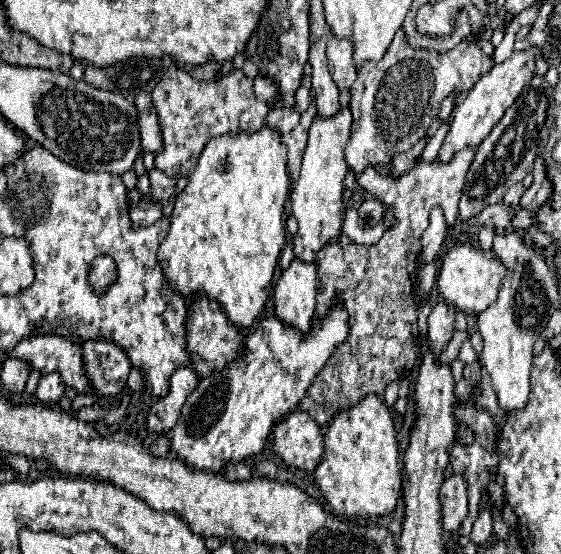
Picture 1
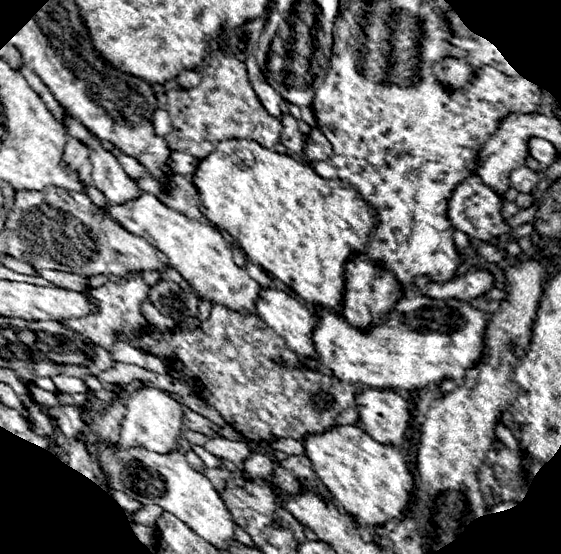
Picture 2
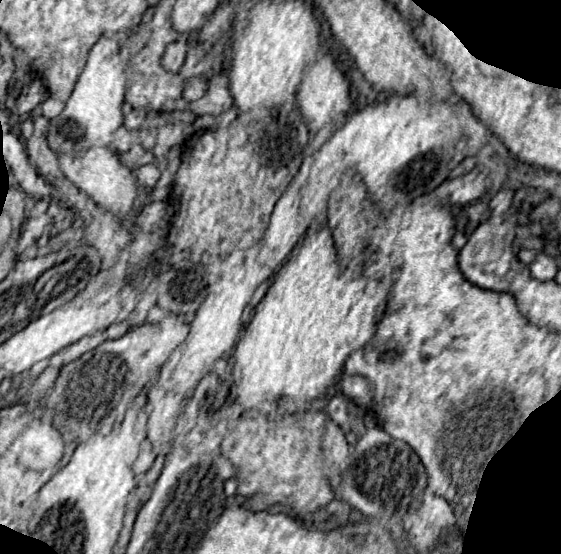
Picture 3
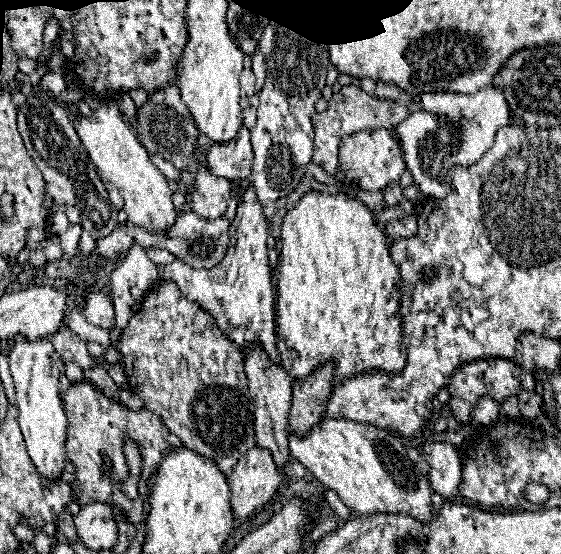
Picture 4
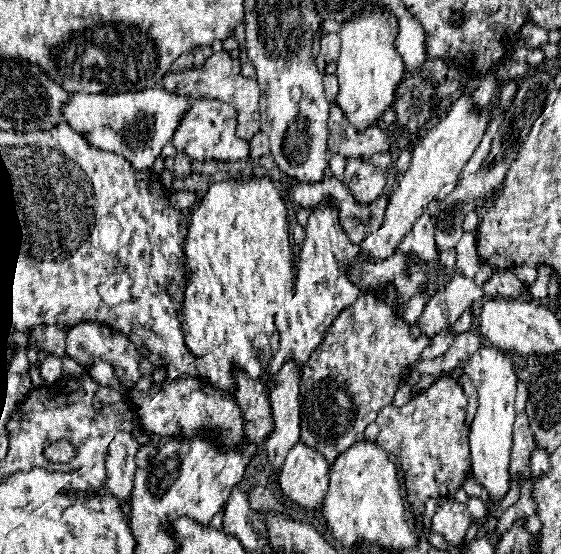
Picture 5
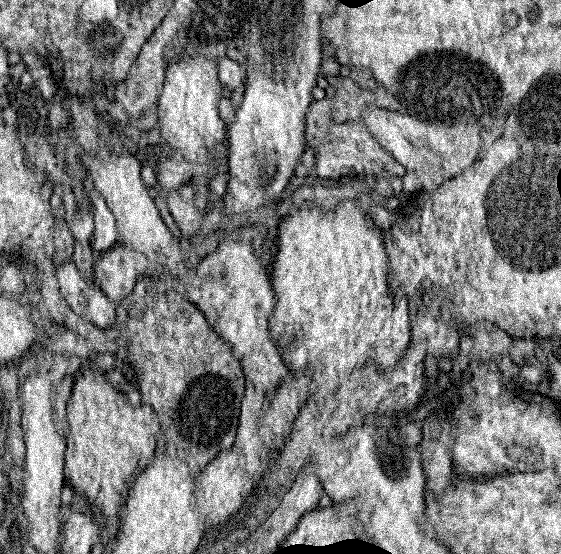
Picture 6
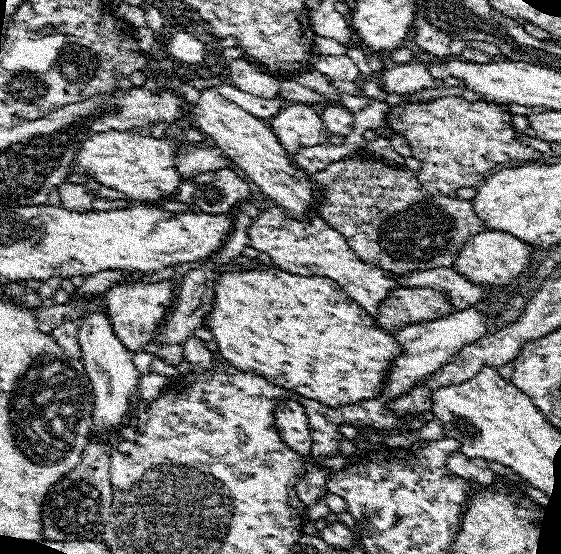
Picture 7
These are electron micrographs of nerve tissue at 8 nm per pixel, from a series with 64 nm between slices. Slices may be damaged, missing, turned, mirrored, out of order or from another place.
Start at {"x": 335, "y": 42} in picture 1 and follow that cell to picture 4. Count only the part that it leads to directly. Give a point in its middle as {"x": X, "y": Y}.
{"x": 247, "y": 81}

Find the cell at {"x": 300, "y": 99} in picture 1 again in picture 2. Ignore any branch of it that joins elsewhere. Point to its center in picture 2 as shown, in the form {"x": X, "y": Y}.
{"x": 132, "y": 167}

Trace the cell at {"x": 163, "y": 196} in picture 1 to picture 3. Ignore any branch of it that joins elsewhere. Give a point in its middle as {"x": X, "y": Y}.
{"x": 337, "y": 412}

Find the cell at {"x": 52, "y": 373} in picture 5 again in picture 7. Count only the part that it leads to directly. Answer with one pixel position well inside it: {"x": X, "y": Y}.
{"x": 337, "y": 534}

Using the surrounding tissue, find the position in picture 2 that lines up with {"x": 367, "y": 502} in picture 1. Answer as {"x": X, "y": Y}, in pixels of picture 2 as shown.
{"x": 384, "y": 496}

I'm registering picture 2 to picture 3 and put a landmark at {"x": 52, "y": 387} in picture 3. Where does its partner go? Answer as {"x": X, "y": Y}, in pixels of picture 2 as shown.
{"x": 18, "y": 253}

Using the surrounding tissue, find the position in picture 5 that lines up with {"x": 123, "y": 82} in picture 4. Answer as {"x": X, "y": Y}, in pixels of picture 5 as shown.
{"x": 457, "y": 50}

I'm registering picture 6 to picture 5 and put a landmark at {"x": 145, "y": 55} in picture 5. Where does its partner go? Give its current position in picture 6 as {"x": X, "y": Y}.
{"x": 413, "y": 83}

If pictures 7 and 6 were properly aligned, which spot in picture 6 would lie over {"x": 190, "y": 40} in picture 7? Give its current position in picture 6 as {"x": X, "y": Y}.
{"x": 56, "y": 147}

